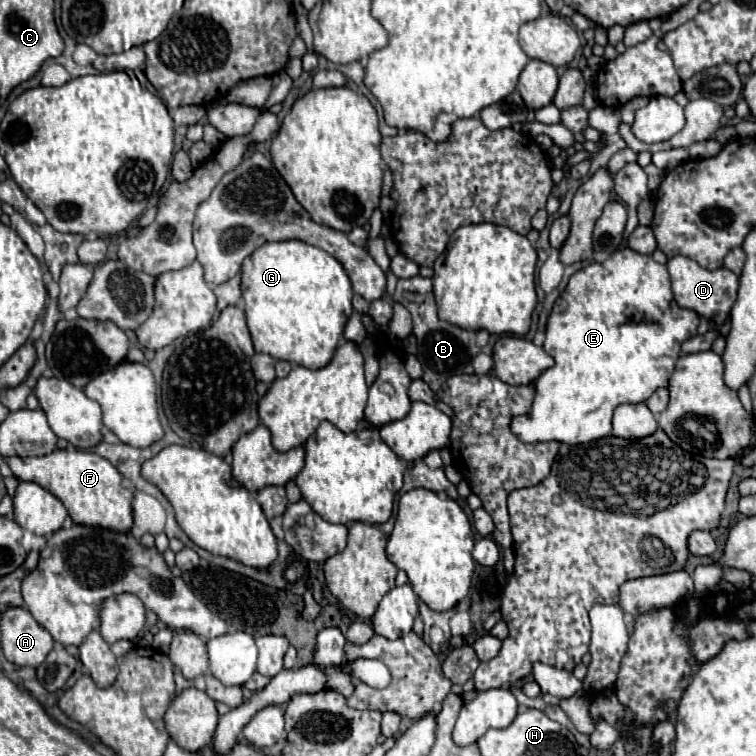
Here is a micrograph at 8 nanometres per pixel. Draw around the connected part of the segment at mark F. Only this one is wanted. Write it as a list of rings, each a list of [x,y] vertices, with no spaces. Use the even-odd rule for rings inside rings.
[[[65,448],[65,450],[53,450],[47,456],[5,458],[5,462],[11,466],[13,474],[19,480],[35,482],[35,484],[43,486],[45,490],[49,490],[55,498],[59,498],[63,502],[63,506],[67,508],[67,512],[69,512],[69,516],[71,516],[71,520],[75,524],[79,524],[79,526],[97,526],[97,528],[117,530],[117,532],[129,532],[133,528],[133,490],[129,490],[129,488],[123,486],[123,476],[103,456],[99,456],[95,452],[87,452],[87,450]]]

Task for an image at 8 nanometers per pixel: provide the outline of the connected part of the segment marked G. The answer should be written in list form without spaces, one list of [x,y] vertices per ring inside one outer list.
[[[301,240],[265,242],[251,256],[247,256],[241,266],[241,292],[255,352],[265,352],[273,358],[295,362],[307,368],[323,368],[333,358],[345,324],[353,314],[353,286],[343,264],[329,252]]]

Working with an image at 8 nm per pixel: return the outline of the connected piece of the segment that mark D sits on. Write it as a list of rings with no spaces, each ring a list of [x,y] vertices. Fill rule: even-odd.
[[[685,256],[671,258],[667,262],[667,270],[671,274],[671,290],[673,290],[675,302],[681,308],[693,310],[699,316],[707,318],[713,328],[721,328],[727,322],[731,306],[737,296],[737,288],[739,288],[739,276],[735,272],[731,272],[727,268],[705,270],[697,262],[693,262],[691,258],[685,258]],[[725,292],[729,292],[729,294],[725,294]]]

